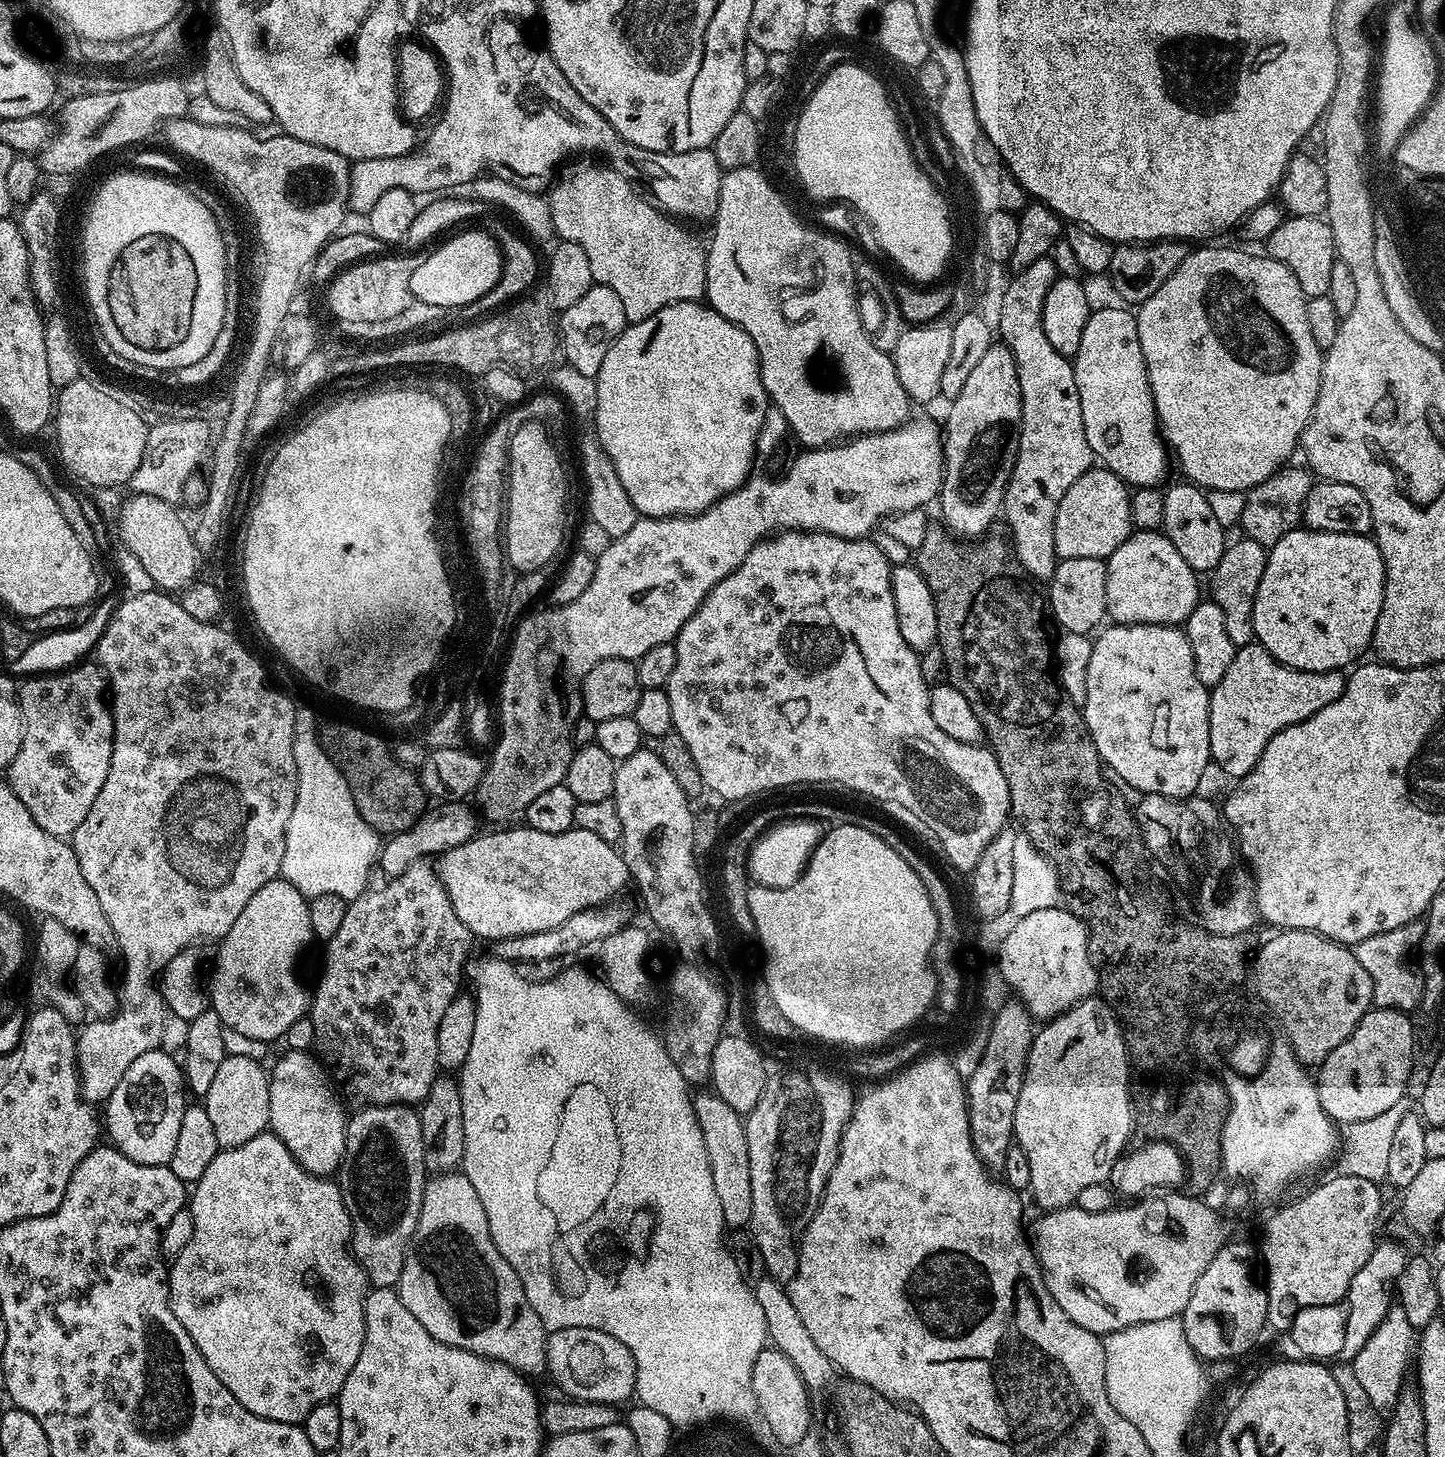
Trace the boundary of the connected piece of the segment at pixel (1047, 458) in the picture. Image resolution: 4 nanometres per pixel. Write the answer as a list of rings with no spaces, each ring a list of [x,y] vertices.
[[[1045,258],[1026,266],[1007,281],[1003,295],[999,339],[1014,354],[1022,390],[1022,422],[1014,470],[1008,479],[1003,519],[1008,519],[1012,551],[1018,562],[1038,582],[1052,579],[1058,563],[1054,550],[1054,514],[1062,494],[1093,467],[1094,457],[1082,426],[1082,402],[1078,398],[1072,360],[1058,354],[1042,330],[1042,302],[1058,279],[1056,264]]]

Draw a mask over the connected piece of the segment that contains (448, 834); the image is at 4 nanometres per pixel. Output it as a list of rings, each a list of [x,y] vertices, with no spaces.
[[[444,802],[439,806],[440,808],[429,807],[427,811],[421,815],[420,819],[416,821],[412,827],[408,828],[404,832],[397,832],[389,835],[387,839],[383,841],[380,854],[378,857],[379,871],[385,872],[385,877],[391,878],[394,876],[401,876],[411,864],[419,864],[425,858],[439,857],[441,854],[454,850],[454,846],[462,846],[467,840],[472,839],[477,835],[478,828],[472,825],[472,812],[468,808],[463,808],[465,805],[460,802]]]

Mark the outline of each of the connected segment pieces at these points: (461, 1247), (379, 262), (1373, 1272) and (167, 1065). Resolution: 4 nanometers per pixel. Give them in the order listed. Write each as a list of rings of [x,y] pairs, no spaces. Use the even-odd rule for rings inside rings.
[[[463,1171],[442,1172],[433,1175],[425,1183],[424,1201],[420,1207],[420,1217],[416,1223],[416,1232],[412,1235],[410,1241],[408,1257],[404,1259],[398,1291],[406,1310],[410,1310],[410,1314],[414,1314],[414,1318],[418,1318],[418,1322],[422,1322],[422,1326],[426,1326],[426,1330],[430,1330],[430,1334],[434,1338],[438,1338],[438,1342],[446,1342],[451,1348],[470,1350],[479,1356],[497,1360],[506,1366],[516,1369],[517,1372],[533,1374],[532,1372],[541,1371],[543,1373],[545,1371],[548,1342],[545,1326],[538,1318],[538,1314],[530,1306],[530,1298],[526,1298],[526,1290],[522,1286],[518,1274],[512,1269],[510,1262],[506,1262],[506,1258],[502,1258],[498,1246],[494,1246],[494,1242],[490,1238],[488,1223],[486,1222],[486,1210],[482,1210],[482,1202],[478,1202],[478,1190],[474,1190],[474,1186],[470,1186],[470,1178],[466,1178]]]
[[[412,254],[406,256],[381,255],[379,258],[362,260],[341,272],[327,285],[328,308],[333,317],[344,316],[349,320],[376,320],[399,314],[412,303],[410,278],[418,263]]]
[[[1384,1239],[1377,1243],[1366,1266],[1362,1266],[1362,1270],[1354,1274],[1350,1282],[1350,1290],[1346,1290],[1346,1294],[1338,1301],[1338,1306],[1346,1306],[1344,1334],[1342,1334],[1342,1346],[1338,1348],[1338,1352],[1330,1354],[1330,1362],[1351,1362],[1355,1358],[1360,1348],[1374,1332],[1376,1325],[1382,1322],[1385,1312],[1390,1307],[1390,1301],[1393,1299],[1396,1280],[1402,1274],[1408,1261],[1409,1257],[1406,1253],[1404,1254],[1402,1245]]]
[[[165,1050],[147,1052],[137,1058],[122,1074],[122,1082],[114,1086],[110,1098],[102,1108],[102,1124],[106,1129],[106,1136],[110,1139],[111,1147],[126,1154],[130,1162],[138,1162],[142,1166],[162,1166],[171,1165],[174,1158],[174,1145],[178,1139],[178,1129],[182,1127],[182,1114],[186,1107],[186,1085],[184,1082],[184,1073],[181,1065]]]

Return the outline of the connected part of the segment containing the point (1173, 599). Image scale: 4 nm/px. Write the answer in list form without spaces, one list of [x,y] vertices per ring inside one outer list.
[[[1133,534],[1128,536],[1126,542],[1122,542],[1122,546],[1118,546],[1118,550],[1114,550],[1114,554],[1108,556],[1106,563],[1108,565],[1106,570],[1106,606],[1108,607],[1108,616],[1117,624],[1174,624],[1180,626],[1191,614],[1193,603],[1201,599],[1199,586],[1192,584],[1192,579],[1194,579],[1192,568],[1186,566],[1186,562],[1182,562],[1182,554],[1178,554],[1174,550],[1174,546],[1168,542],[1168,537],[1163,534]]]

